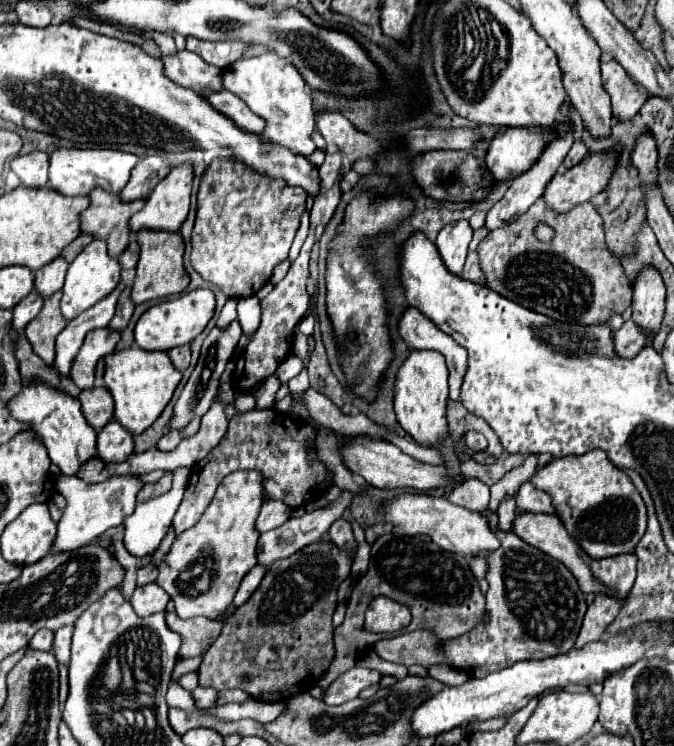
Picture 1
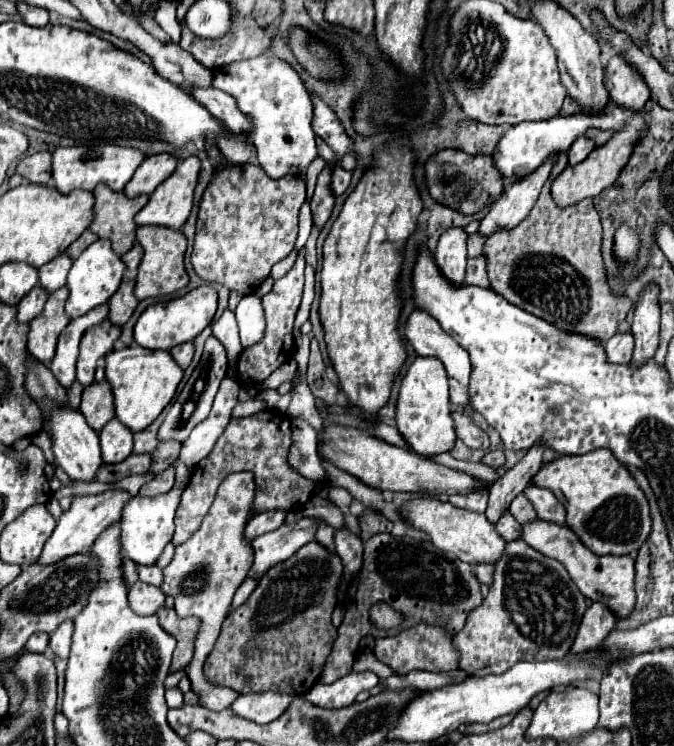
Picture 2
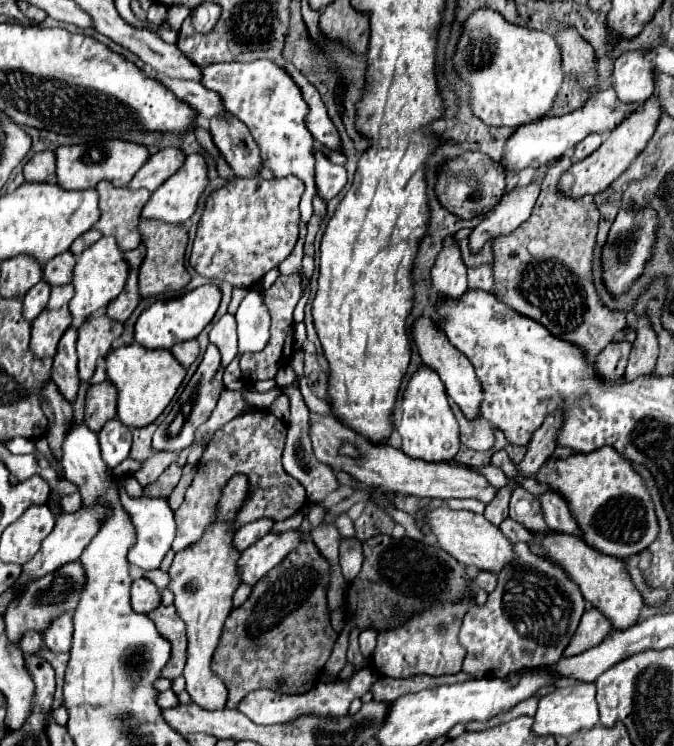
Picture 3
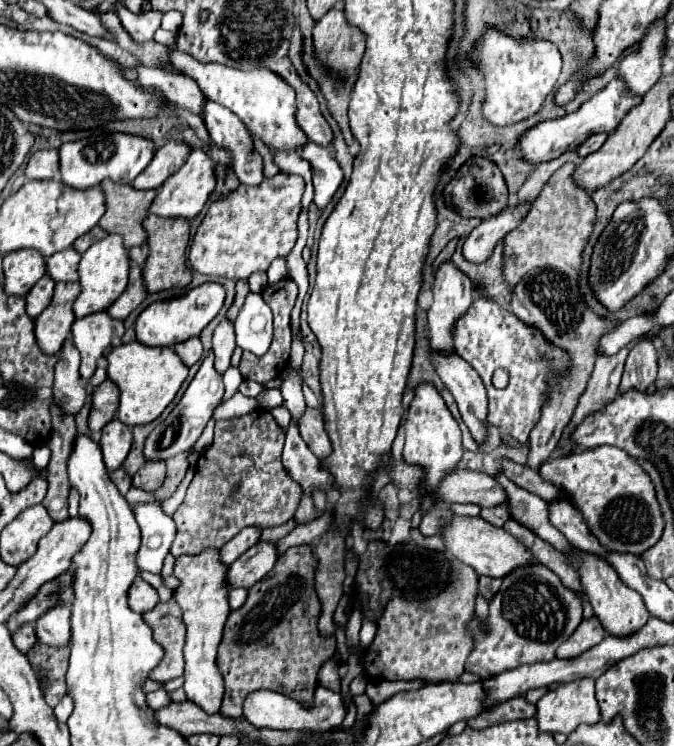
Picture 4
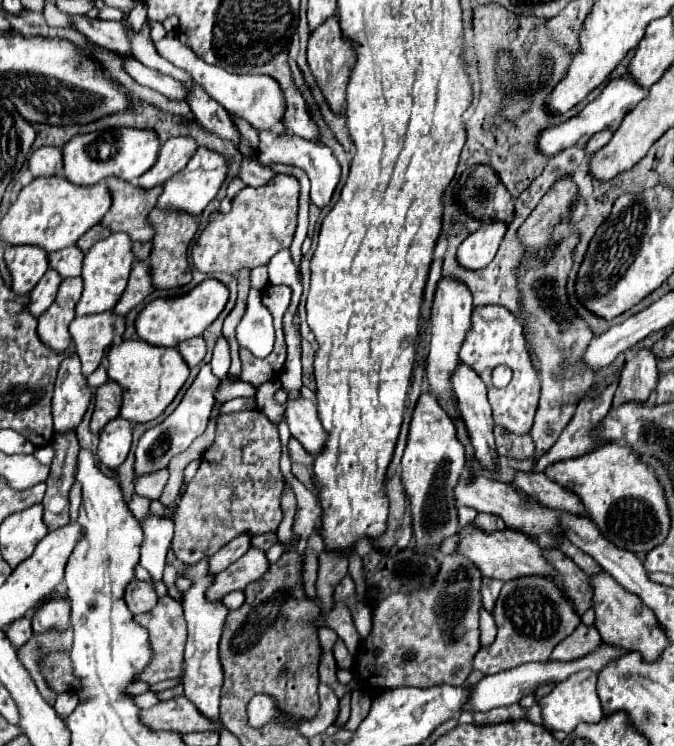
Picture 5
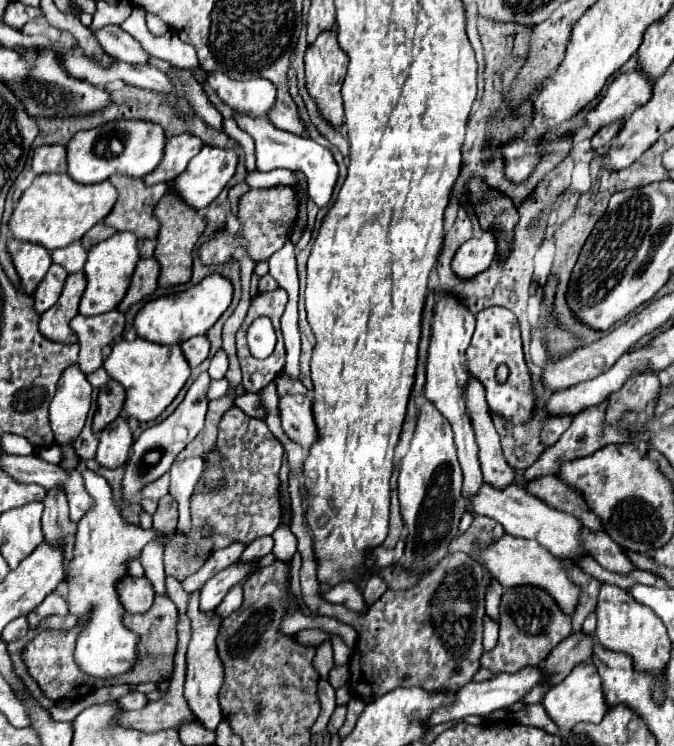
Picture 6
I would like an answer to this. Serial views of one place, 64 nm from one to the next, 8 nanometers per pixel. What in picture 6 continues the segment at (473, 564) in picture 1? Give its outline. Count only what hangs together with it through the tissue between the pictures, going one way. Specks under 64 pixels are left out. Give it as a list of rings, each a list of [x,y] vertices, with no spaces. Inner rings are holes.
[[[492,580],[488,586],[486,586],[486,614],[492,618],[492,620],[498,620],[498,606],[500,606],[500,596],[502,596],[504,588],[498,580]]]

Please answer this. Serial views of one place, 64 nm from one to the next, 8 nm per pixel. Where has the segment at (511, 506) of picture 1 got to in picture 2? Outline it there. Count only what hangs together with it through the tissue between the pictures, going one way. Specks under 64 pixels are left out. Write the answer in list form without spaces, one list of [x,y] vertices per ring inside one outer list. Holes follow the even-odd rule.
[[[506,510],[506,512],[500,516],[500,520],[496,522],[496,530],[498,530],[498,534],[500,534],[506,542],[520,538],[520,524],[512,518],[512,514],[510,514],[508,510]]]

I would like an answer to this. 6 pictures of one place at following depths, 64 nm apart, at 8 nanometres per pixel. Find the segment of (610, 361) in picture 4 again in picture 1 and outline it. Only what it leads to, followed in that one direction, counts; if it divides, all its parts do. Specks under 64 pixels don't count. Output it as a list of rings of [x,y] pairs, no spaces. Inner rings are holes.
[[[628,320],[622,324],[620,330],[616,330],[614,336],[614,344],[616,344],[616,352],[622,358],[632,358],[638,350],[642,350],[648,342],[652,342],[652,334],[648,334],[646,330],[640,330],[640,326],[636,326],[634,320]]]

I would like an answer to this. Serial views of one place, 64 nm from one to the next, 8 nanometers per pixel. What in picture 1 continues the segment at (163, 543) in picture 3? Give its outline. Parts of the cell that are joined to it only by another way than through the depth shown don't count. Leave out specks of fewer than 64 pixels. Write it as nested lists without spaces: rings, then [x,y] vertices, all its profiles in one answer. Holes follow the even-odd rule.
[[[178,468],[178,470],[174,470],[172,490],[170,490],[168,494],[162,494],[162,496],[158,496],[158,498],[152,498],[152,500],[148,500],[148,502],[138,504],[136,510],[134,510],[134,514],[124,520],[124,526],[126,526],[124,546],[126,546],[126,550],[128,550],[130,554],[134,554],[136,558],[142,558],[142,556],[146,556],[146,554],[152,554],[152,552],[158,548],[160,540],[164,538],[166,530],[168,530],[170,524],[172,524],[174,512],[176,512],[176,508],[178,508],[178,504],[180,504],[180,500],[182,500],[182,494],[184,494],[184,490],[186,490],[186,484],[188,484],[188,476],[190,476],[190,470],[188,470],[188,468]]]

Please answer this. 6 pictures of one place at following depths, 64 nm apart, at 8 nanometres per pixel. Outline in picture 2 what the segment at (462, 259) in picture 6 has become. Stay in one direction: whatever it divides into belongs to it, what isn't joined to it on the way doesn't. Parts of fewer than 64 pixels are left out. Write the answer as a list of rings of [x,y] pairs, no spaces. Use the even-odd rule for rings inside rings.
[[[552,154],[552,158],[544,160],[544,164],[538,166],[532,174],[512,182],[502,192],[502,196],[490,206],[490,212],[480,222],[480,232],[484,236],[490,236],[492,232],[502,228],[514,228],[530,214],[544,182],[550,178],[552,166],[556,164],[558,156],[560,154]]]

